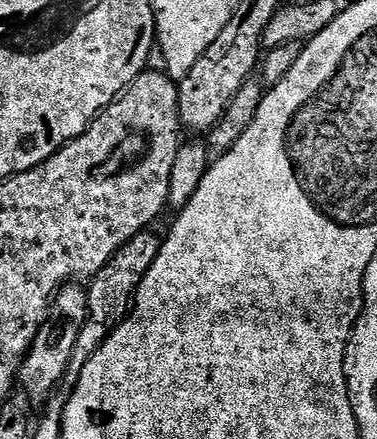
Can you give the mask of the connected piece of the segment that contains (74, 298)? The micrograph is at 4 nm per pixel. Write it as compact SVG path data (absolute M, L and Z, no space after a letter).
M71 282L58 289L50 301L50 313L40 326L36 338L26 350L26 356L18 367L17 383L21 391L31 402L45 402L64 378L64 370L72 358L72 350L76 346L76 338L86 321L88 314L88 298L86 288L81 283Z

